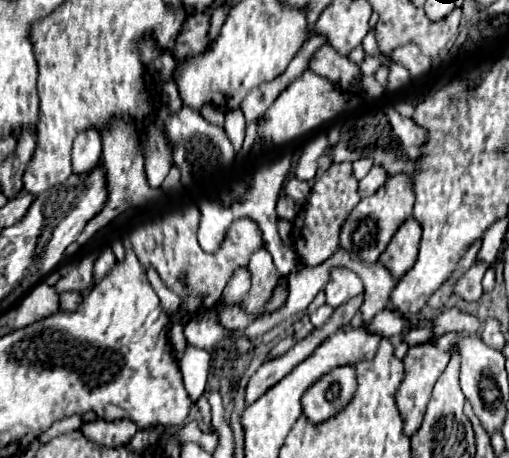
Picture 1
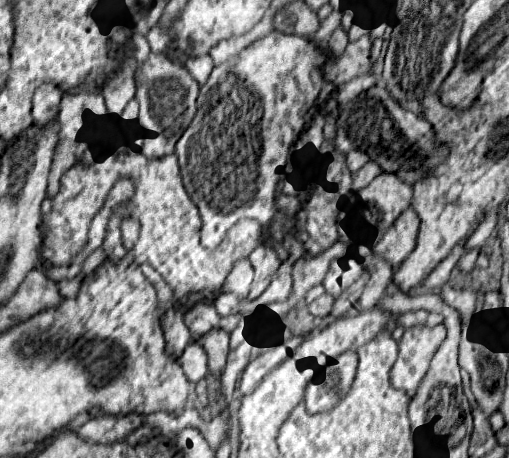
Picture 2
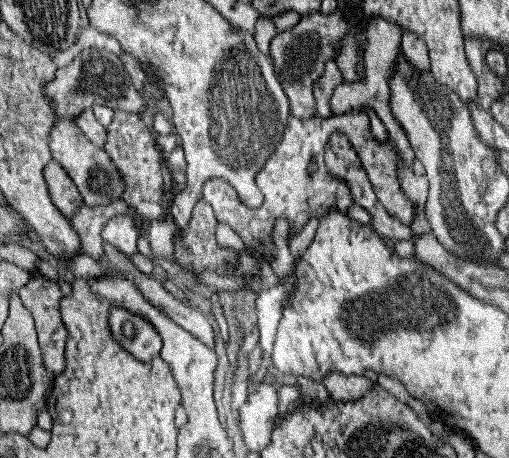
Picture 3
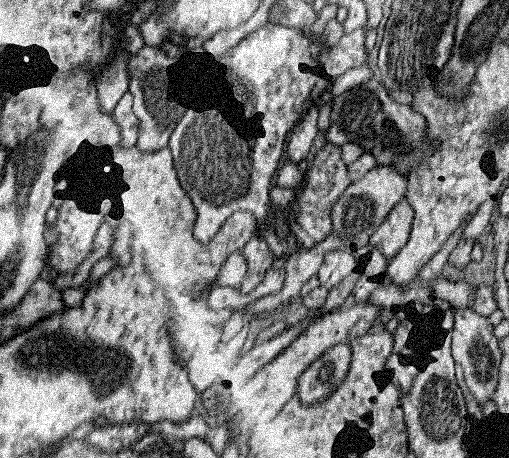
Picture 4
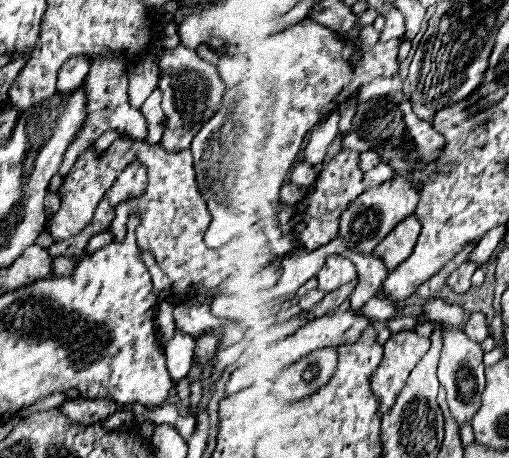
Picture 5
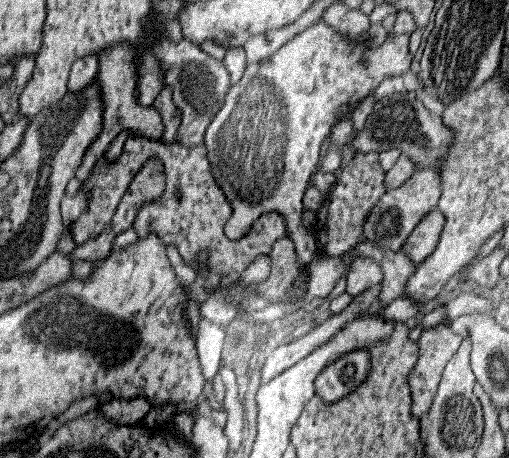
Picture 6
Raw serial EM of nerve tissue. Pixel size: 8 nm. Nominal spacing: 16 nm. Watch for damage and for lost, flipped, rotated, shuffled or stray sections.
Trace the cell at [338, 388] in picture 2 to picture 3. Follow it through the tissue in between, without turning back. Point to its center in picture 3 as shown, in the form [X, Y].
[130, 330]

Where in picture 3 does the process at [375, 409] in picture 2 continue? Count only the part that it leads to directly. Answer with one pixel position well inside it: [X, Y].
[112, 416]

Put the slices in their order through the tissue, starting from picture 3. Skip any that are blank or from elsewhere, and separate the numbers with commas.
3, 6, 1, 5, 4, 2

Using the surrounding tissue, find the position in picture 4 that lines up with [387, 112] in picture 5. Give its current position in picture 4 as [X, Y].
[362, 102]

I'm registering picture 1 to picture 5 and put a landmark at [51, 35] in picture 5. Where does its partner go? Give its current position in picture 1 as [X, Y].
[53, 105]

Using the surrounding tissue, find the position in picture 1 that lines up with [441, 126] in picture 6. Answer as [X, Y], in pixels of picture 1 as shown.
[410, 128]

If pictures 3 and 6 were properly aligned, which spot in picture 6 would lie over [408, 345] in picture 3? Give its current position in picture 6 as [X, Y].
[68, 365]

